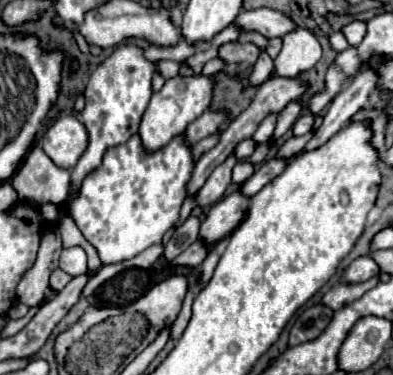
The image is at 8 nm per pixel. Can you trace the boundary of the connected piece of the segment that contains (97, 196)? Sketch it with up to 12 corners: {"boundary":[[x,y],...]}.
{"boundary":[[135,134],[65,202],[103,264],[159,244],[195,162]]}

